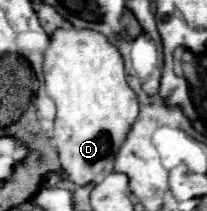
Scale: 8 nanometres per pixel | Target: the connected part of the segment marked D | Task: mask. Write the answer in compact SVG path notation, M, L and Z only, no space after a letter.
M56 29L44 53L44 83L58 109L54 141L62 171L76 185L98 183L102 173L114 167L116 153L138 117L138 99L126 83L118 47L92 29Z

